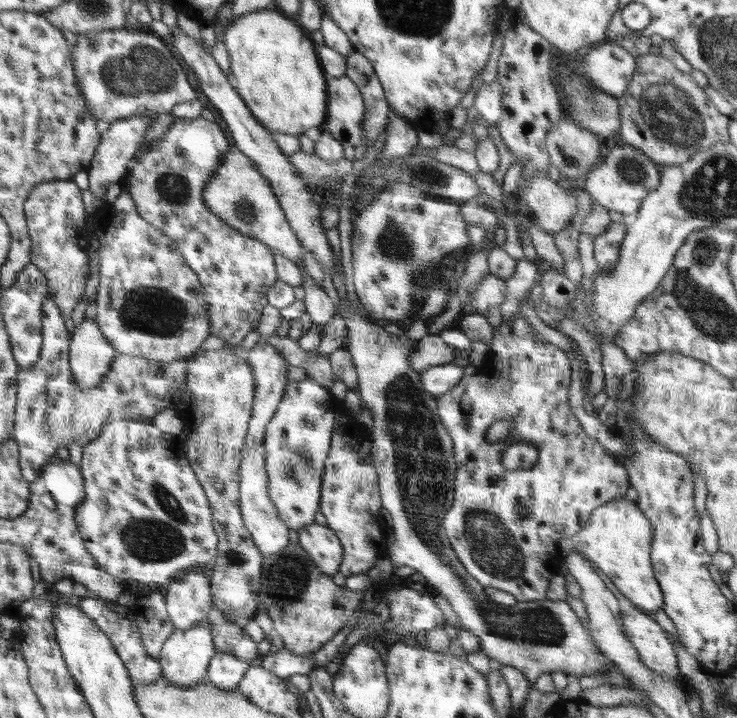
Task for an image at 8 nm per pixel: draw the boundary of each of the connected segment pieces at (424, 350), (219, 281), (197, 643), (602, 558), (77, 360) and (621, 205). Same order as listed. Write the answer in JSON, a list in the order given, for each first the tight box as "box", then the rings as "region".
[{"box":[409,335,455,373],"region":[[[426,335],[418,343],[409,357],[409,365],[421,373],[428,368],[452,363],[455,348],[448,345],[439,335]]]},{"box":[120,116,277,350],"region":[[[201,116],[186,119],[176,117],[170,130],[160,142],[150,144],[148,152],[138,158],[138,162],[129,168],[120,181],[122,191],[128,191],[134,199],[137,212],[148,224],[162,230],[180,248],[188,267],[197,275],[204,292],[204,302],[208,306],[208,324],[210,336],[220,338],[228,349],[240,350],[246,334],[256,331],[263,308],[267,305],[267,292],[277,282],[275,258],[264,242],[243,236],[236,228],[227,224],[204,203],[202,190],[206,182],[214,176],[216,168],[224,162],[230,142],[216,122],[210,122]]]},{"box":[160,618,214,688],"region":[[[208,618],[198,621],[188,630],[174,629],[165,640],[160,652],[160,669],[162,677],[168,679],[169,684],[186,686],[188,688],[200,685],[207,676],[210,659],[214,656],[214,641],[212,641],[212,623]]]},{"box":[571,494,664,615],"region":[[[632,494],[606,502],[592,511],[588,523],[571,537],[576,552],[596,564],[623,594],[638,608],[655,615],[664,606],[662,589],[656,580],[650,556],[652,526]]]},{"box":[68,317,117,389],"region":[[[84,317],[78,326],[71,328],[68,356],[72,375],[74,375],[74,379],[77,380],[76,383],[80,387],[91,389],[98,385],[104,379],[104,375],[108,373],[110,363],[117,354],[112,344],[109,344],[108,340],[104,338],[96,319],[92,320],[92,318]]]},{"box":[581,144,661,218],"region":[[[610,144],[604,150],[600,162],[586,174],[581,187],[604,209],[620,212],[630,218],[640,209],[642,199],[660,183],[660,173],[661,167],[638,148],[630,144]]]}]

